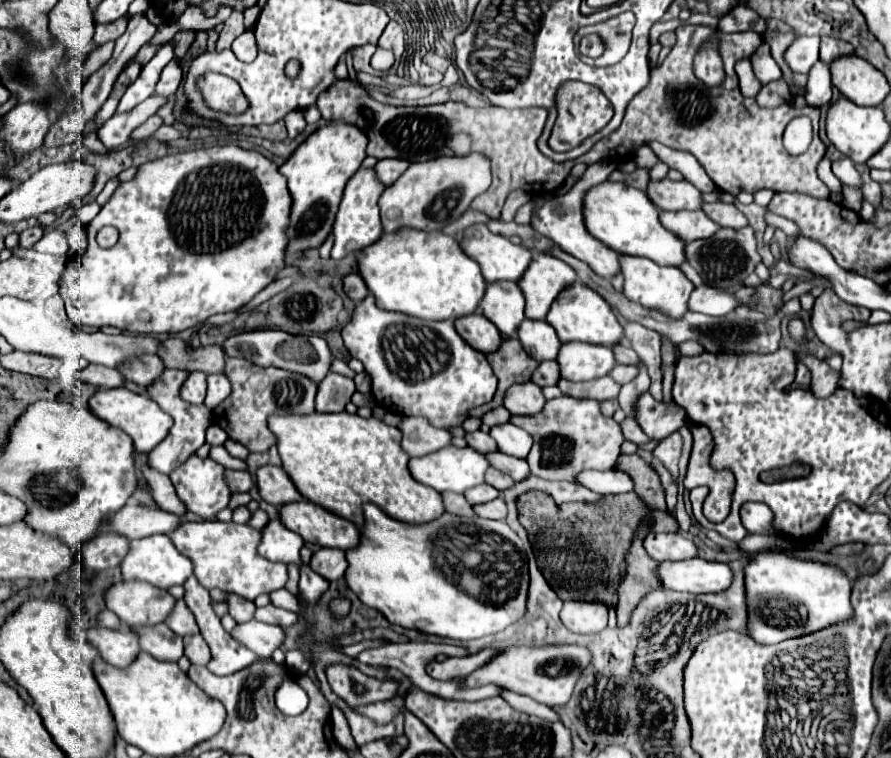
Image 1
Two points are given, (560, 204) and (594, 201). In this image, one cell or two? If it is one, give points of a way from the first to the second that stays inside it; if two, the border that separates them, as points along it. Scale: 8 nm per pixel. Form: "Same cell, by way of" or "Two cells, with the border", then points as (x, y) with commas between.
Two cells, with the border (608, 180), (589, 189), (585, 195), (583, 205), (585, 227), (595, 239), (599, 239), (607, 247), (621, 255)

